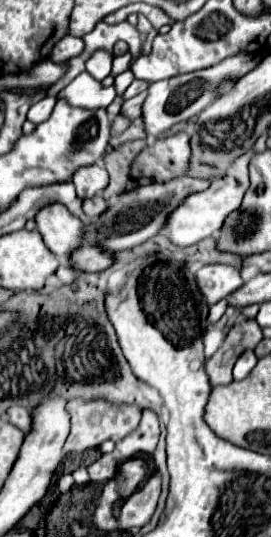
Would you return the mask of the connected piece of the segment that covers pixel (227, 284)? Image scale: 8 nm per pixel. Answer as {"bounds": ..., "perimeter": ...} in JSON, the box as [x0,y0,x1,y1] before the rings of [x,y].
{"bounds":[196,265,242,305],"perimeter":[[[206,265],[196,273],[196,283],[208,305],[214,305],[234,293],[242,285],[242,279],[240,271],[230,265]]]}

